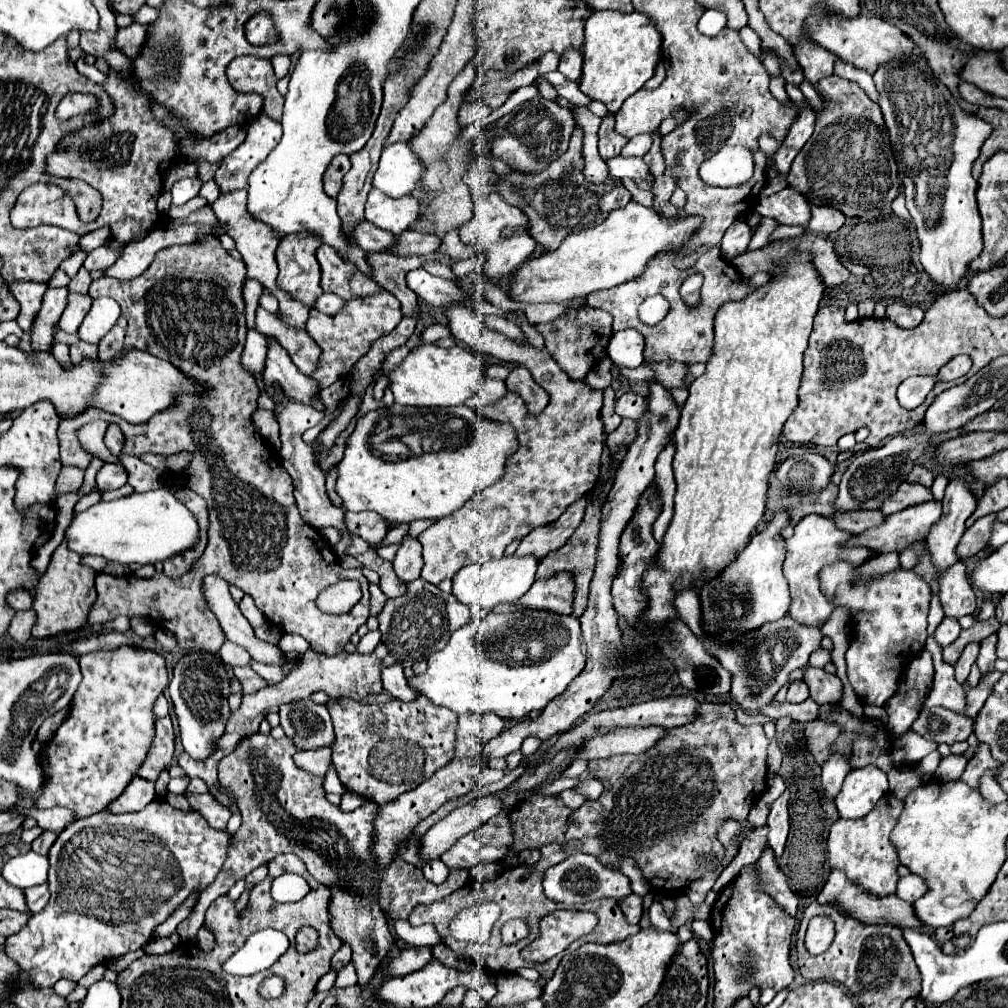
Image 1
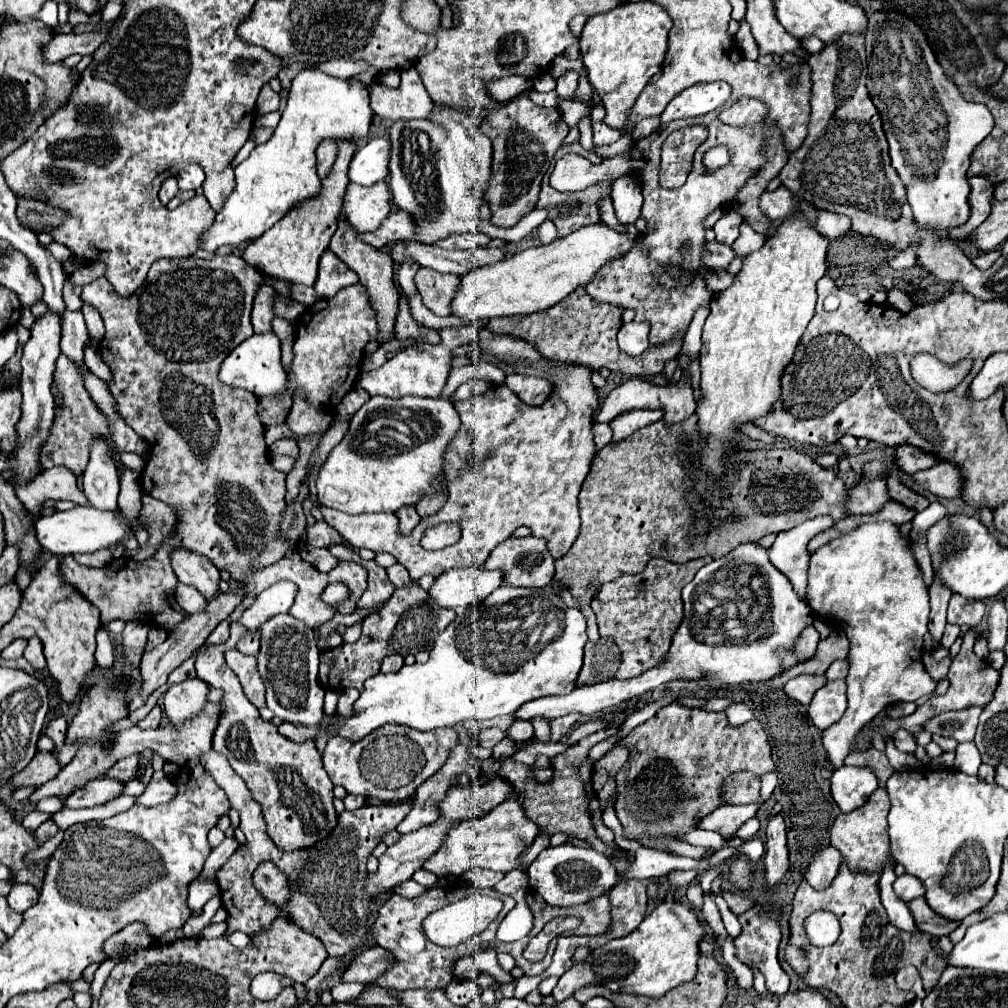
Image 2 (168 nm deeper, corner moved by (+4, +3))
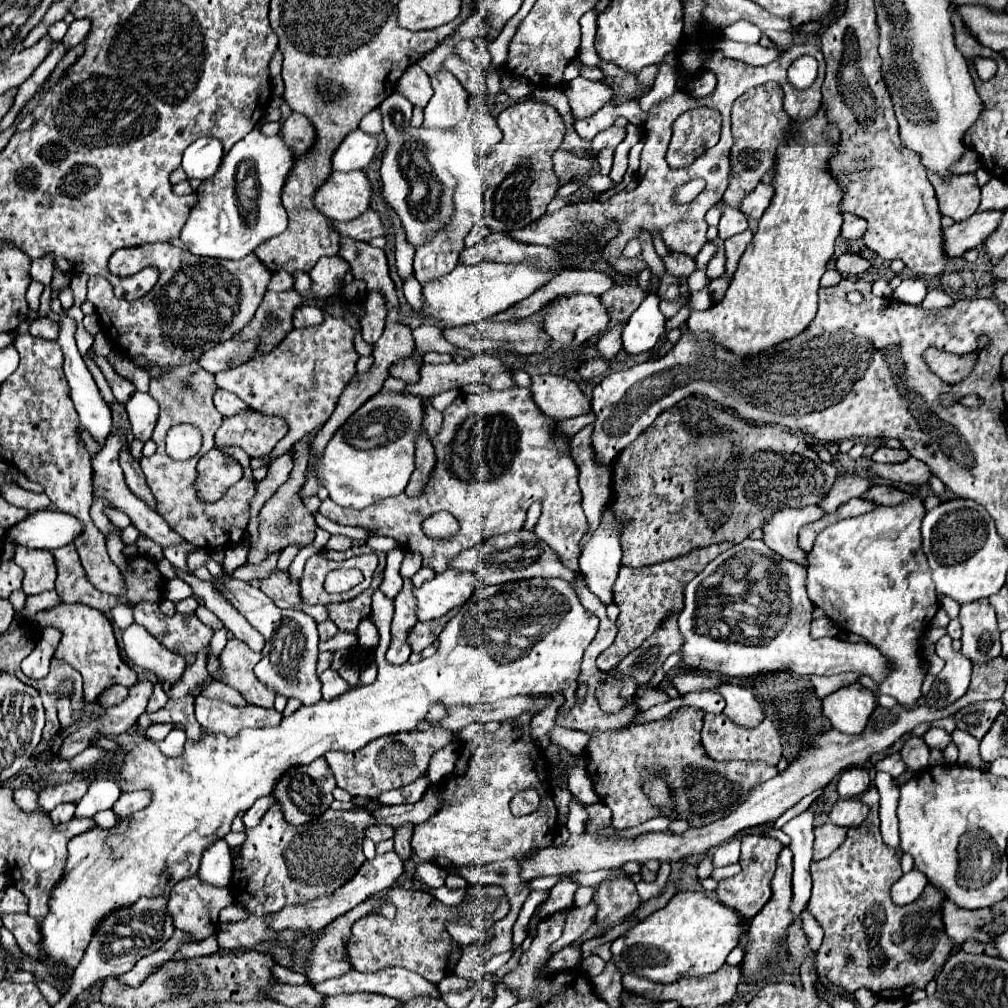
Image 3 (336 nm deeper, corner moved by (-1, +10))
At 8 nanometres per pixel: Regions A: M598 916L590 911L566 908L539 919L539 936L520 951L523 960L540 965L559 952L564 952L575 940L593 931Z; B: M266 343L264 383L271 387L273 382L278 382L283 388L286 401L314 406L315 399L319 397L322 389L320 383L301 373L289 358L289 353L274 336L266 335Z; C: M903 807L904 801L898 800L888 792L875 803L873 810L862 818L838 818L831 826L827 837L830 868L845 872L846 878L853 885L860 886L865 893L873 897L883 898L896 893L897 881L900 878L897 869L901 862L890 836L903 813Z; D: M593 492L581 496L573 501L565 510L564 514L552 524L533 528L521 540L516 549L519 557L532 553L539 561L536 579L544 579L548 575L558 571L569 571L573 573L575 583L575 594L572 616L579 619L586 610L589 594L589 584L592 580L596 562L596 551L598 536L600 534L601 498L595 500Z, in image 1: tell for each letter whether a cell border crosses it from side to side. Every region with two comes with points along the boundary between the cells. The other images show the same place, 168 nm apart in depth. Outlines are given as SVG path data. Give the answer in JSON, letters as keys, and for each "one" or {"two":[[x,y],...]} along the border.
{"A":"one","B":"one","C":"one","D":{"two":[[586,495],[587,502],[583,517],[572,534],[563,544],[549,551],[539,561]]}}

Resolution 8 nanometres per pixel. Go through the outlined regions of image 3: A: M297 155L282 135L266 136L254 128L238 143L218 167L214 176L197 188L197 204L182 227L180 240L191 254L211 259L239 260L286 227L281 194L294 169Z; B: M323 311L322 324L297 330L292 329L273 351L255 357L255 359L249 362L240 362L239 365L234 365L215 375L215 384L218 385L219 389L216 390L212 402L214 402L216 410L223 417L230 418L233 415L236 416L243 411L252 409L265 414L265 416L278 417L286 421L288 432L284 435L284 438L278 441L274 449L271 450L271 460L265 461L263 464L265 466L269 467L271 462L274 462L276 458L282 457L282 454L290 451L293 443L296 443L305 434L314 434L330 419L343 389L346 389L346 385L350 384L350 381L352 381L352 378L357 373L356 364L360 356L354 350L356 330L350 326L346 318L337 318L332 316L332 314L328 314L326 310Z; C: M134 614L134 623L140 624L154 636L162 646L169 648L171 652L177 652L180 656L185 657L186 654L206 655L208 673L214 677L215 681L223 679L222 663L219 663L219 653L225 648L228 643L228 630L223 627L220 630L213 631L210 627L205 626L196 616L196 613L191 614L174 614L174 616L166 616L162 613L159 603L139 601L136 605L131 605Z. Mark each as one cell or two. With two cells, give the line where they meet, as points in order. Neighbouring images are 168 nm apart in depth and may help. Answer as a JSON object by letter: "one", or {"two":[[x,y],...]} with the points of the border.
{"A":"one","B":{"two":[[219,389],[223,387],[228,391],[232,391],[250,408]]},"C":{"two":[[214,631],[210,639],[210,648],[217,654]]}}

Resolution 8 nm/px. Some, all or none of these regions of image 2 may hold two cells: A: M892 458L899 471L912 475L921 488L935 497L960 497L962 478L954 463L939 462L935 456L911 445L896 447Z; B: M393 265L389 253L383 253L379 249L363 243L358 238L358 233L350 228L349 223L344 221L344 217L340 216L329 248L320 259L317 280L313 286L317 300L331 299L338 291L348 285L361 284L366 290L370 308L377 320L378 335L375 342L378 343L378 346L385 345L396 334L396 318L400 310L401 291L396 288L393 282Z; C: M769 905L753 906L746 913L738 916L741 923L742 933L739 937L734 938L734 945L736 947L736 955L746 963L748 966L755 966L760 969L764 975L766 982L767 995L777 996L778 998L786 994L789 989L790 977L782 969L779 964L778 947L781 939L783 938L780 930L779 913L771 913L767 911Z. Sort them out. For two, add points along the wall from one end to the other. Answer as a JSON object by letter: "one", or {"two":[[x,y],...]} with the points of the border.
{"A":{"two":[[939,462],[929,468],[917,470],[912,475]]},"B":{"two":[[328,250],[357,275],[359,282]]},"C":"one"}

